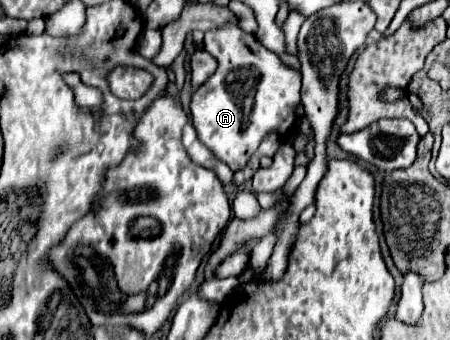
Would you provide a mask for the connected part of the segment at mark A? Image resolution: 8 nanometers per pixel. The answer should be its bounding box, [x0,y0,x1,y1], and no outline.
[190,25,300,171]

